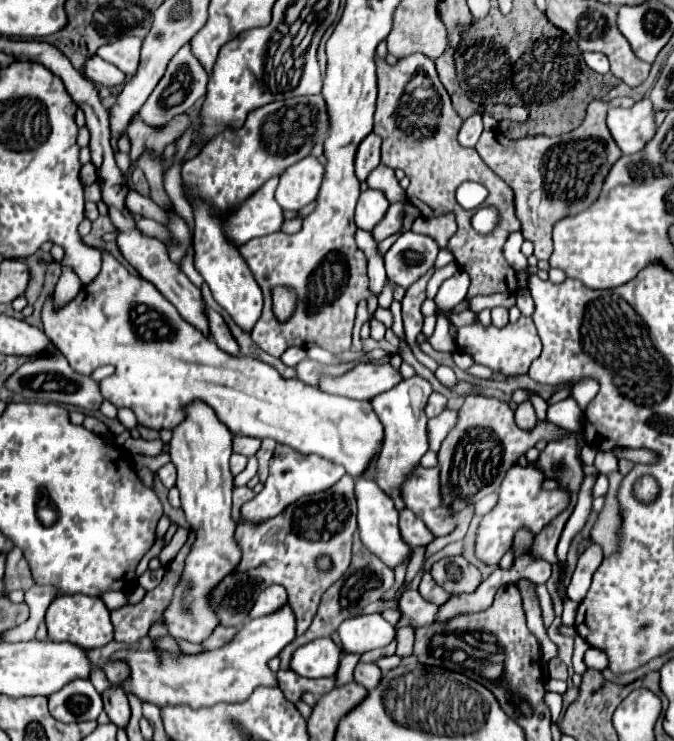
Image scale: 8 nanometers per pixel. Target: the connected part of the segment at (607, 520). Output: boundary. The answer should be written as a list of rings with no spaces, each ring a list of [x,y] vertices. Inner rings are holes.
[[[606,496],[604,506],[598,514],[598,520],[592,528],[592,540],[602,546],[604,556],[610,556],[616,552],[618,544],[618,526],[620,526],[620,514],[618,514],[618,502],[614,496]]]

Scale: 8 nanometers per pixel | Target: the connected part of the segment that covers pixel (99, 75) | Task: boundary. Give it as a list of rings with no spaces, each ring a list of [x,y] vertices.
[[[90,56],[84,64],[84,76],[100,86],[118,86],[124,82],[124,74],[114,66],[104,62],[100,56]]]

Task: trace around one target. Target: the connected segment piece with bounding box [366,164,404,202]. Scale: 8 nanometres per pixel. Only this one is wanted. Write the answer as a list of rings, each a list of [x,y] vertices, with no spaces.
[[[380,164],[376,170],[372,170],[372,174],[368,176],[366,182],[370,188],[380,190],[388,198],[388,202],[396,202],[396,200],[404,198],[404,190],[400,188],[398,178],[394,176],[394,170],[384,164]]]

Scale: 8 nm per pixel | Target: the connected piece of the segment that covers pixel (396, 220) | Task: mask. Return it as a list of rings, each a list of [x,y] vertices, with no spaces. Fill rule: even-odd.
[[[406,200],[392,204],[392,206],[386,210],[384,218],[382,218],[382,220],[380,220],[380,222],[374,226],[374,230],[372,230],[372,236],[374,236],[374,240],[376,240],[376,242],[382,242],[384,238],[388,238],[388,236],[396,234],[396,232],[402,228],[404,204],[406,204]]]

